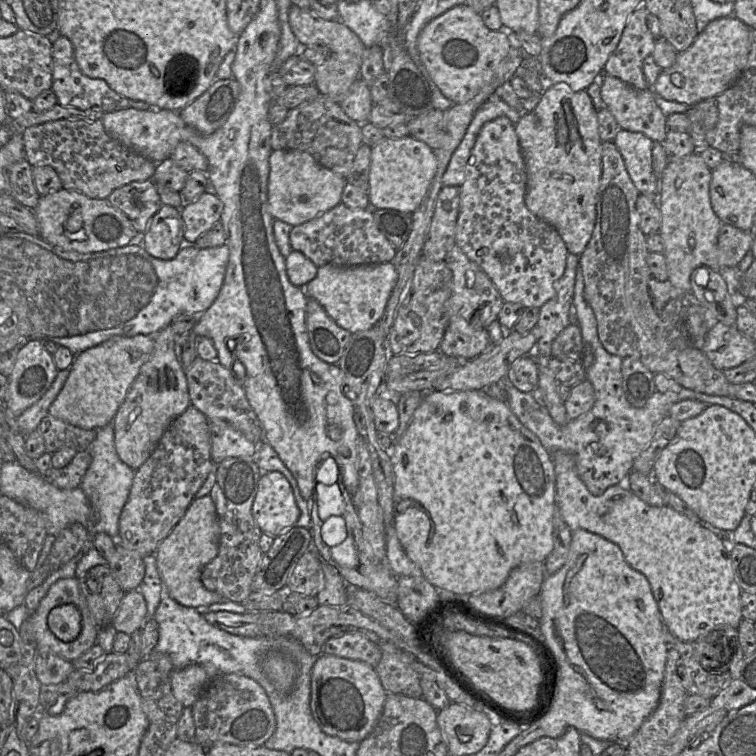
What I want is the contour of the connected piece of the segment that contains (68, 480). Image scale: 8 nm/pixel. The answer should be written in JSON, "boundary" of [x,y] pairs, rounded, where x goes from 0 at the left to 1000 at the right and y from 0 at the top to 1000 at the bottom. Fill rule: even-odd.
{"boundary":[[[106,595],[87,616],[78,620],[66,618],[56,630],[78,647],[103,646],[120,610],[118,597]]]}

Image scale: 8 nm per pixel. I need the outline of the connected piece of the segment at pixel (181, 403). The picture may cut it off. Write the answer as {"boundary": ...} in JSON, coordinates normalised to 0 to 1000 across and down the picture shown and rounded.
{"boundary":[[[225,430],[202,444],[202,466],[148,554],[153,598],[177,622],[196,607],[226,558],[251,537],[246,496],[230,467],[231,447]]]}

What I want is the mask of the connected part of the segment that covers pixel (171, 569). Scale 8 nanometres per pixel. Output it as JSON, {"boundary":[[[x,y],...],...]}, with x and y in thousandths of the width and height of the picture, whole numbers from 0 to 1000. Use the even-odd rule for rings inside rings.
{"boundary":[[[275,653],[253,664],[239,688],[210,720],[205,730],[209,757],[221,786],[234,798],[271,806],[279,799],[299,795],[291,786],[272,779],[266,769],[270,750],[288,733],[290,712],[291,697],[286,671]]]}

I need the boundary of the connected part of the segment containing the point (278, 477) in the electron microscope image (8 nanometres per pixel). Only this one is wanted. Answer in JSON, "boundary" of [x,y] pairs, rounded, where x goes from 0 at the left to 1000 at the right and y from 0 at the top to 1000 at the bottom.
{"boundary":[[[370,624],[345,626],[333,683],[347,705],[362,712],[392,696],[397,675],[382,638]]]}

